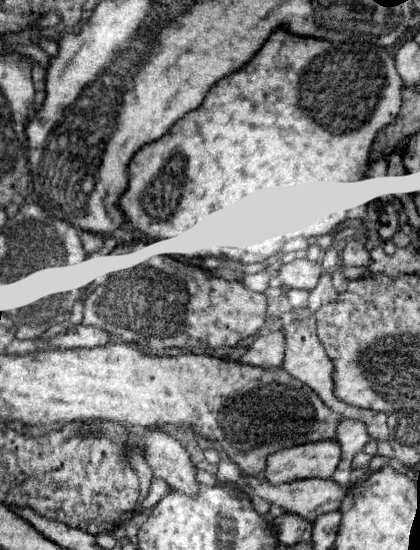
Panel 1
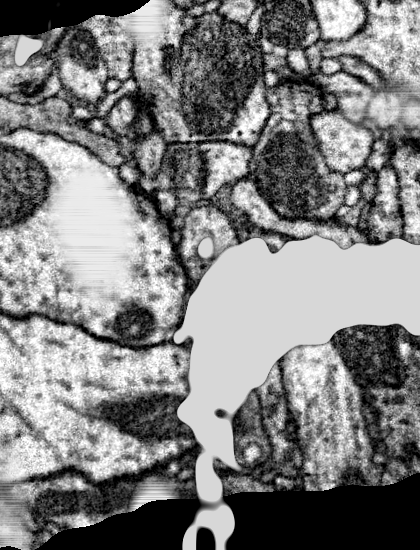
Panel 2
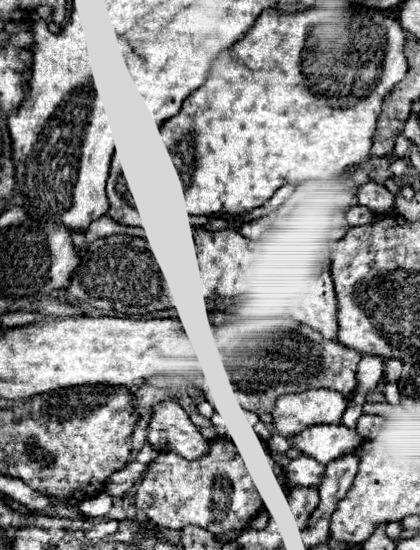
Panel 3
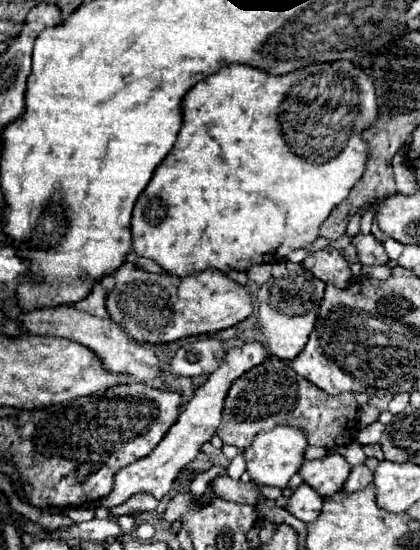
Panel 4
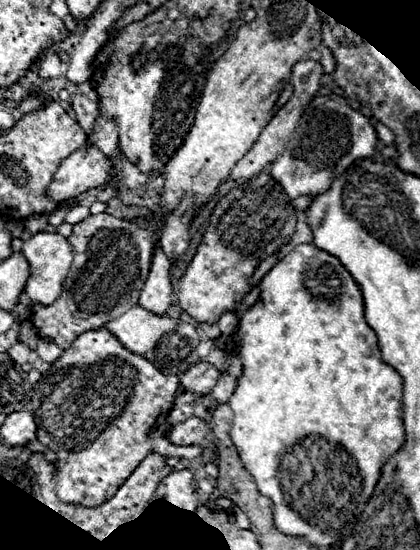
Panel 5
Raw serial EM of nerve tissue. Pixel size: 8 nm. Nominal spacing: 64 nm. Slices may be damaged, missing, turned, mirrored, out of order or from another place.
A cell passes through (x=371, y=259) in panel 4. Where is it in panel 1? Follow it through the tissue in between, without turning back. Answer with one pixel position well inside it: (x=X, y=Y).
(x=353, y=254)

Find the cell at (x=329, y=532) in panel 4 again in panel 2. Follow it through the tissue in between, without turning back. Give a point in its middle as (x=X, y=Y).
(x=405, y=39)

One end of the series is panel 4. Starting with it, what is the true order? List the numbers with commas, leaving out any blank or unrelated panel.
4, 2, 5, 3, 1

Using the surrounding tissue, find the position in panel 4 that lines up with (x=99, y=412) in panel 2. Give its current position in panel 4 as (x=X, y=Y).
(x=80, y=153)

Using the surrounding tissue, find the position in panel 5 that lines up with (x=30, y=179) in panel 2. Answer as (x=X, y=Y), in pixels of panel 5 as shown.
(x=293, y=455)

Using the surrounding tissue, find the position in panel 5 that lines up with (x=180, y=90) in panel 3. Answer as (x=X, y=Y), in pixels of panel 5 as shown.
(x=385, y=330)

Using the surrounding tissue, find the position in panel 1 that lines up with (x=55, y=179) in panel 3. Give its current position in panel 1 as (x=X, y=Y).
(x=66, y=183)

